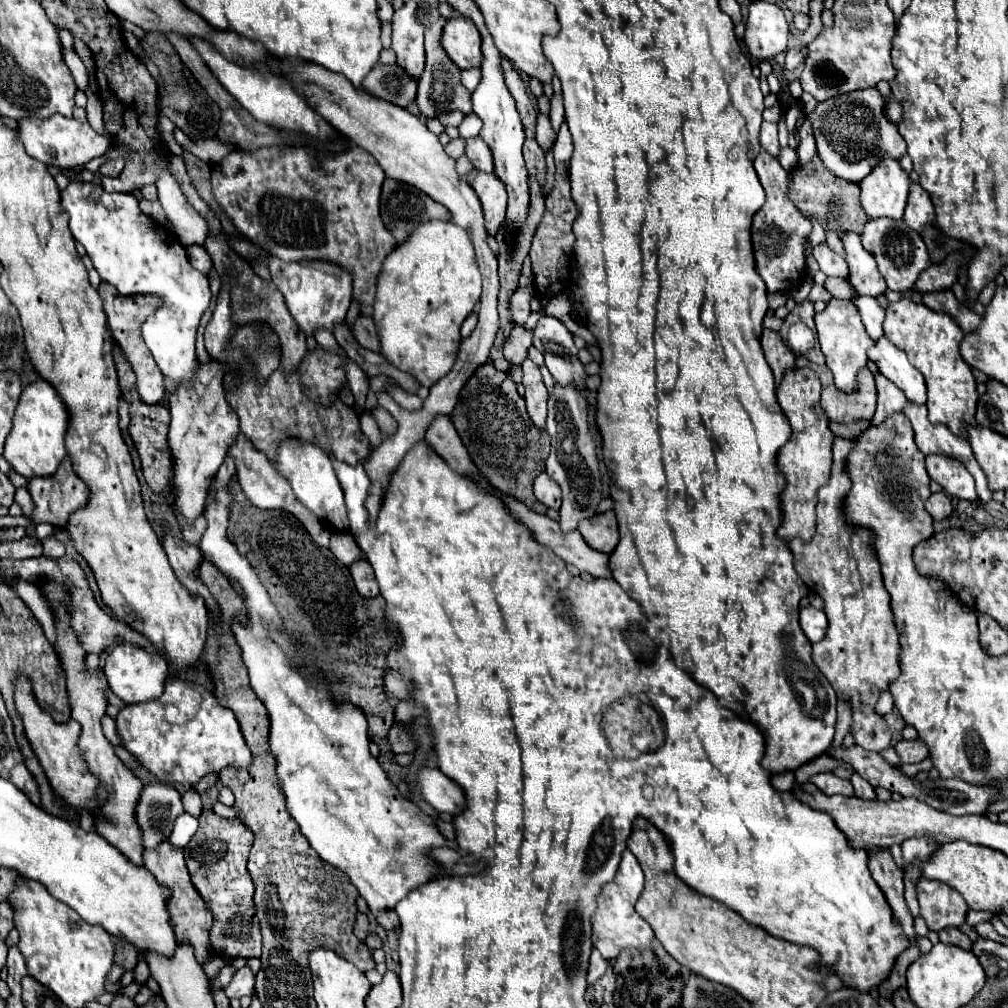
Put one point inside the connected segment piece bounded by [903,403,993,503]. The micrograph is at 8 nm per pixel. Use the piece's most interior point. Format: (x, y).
(931, 439)

